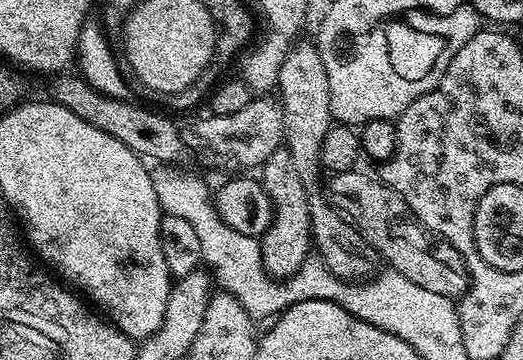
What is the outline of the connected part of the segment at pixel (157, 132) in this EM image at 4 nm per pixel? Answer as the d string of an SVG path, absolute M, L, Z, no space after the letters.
M61 74L52 79L54 82L51 96L56 103L73 111L79 118L84 118L85 122L89 122L97 130L111 134L113 138L117 138L141 158L159 160L155 162L179 162L175 160L181 159L186 154L187 144L183 141L178 126L171 121L174 119L170 115L162 111L155 112L153 111L155 109L131 100L121 102L113 99L93 89L80 75L67 75L71 74Z

